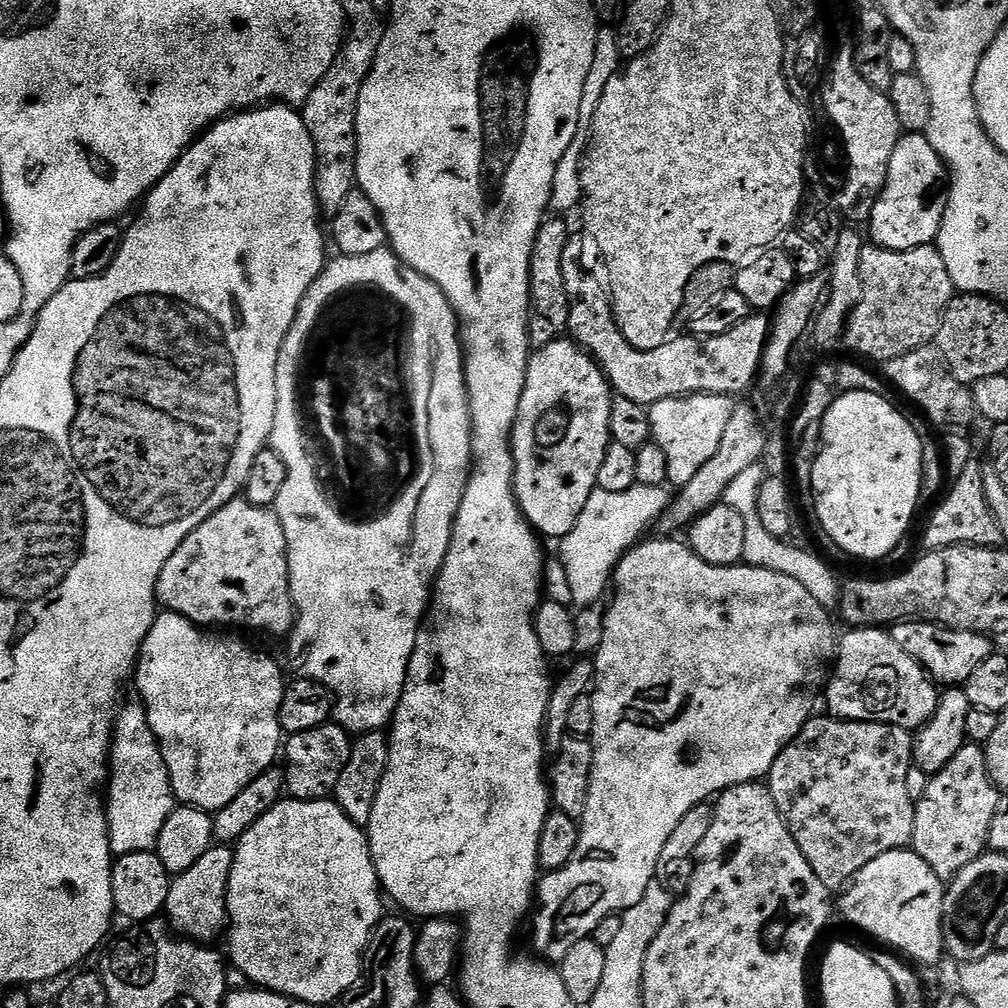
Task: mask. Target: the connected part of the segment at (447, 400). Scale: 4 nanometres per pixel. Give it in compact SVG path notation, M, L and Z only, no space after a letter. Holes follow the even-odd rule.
M388 246L374 250L374 254L337 255L335 259L325 263L320 277L314 286L310 286L278 354L276 399L280 402L280 416L274 416L274 427L292 428L292 432L284 432L284 456L288 456L288 436L296 440L296 448L292 448L296 456L286 463L286 482L282 482L282 494L278 494L274 511L286 534L290 594L292 605L296 607L296 622L286 640L288 660L296 667L295 675L299 679L316 680L332 693L335 723L349 734L359 734L387 729L402 698L412 645L430 606L434 578L440 575L440 568L444 565L458 506L468 485L468 473L472 470L472 415L464 381L462 336L452 307L440 287L414 269L404 267ZM360 287L380 289L367 295L359 292ZM359 348L364 348L364 364L360 364Z

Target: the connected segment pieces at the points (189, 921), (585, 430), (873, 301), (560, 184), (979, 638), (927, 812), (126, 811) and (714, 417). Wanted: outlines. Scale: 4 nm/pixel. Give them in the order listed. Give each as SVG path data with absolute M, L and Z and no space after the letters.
M211 846L194 866L172 880L164 912L173 933L205 946L225 935L226 925L229 923L228 883L233 855L231 847Z
M561 338L529 355L526 386L522 390L516 425L512 427L512 461L516 467L512 483L525 520L541 537L563 538L570 534L574 522L578 522L578 514L582 514L586 501L596 489L602 458L606 458L606 450L612 443L610 410L613 399L614 393L604 371L575 340Z
M930 244L914 250L866 246L860 273L862 298L848 316L842 344L868 360L883 362L935 341L944 311L954 295L950 270L946 270L938 249Z
M612 26L601 27L598 38L596 39L596 49L594 50L594 66L590 66L590 74L586 78L586 86L582 86L582 106L580 107L580 113L578 114L578 134L574 134L574 142L570 142L570 150L566 150L566 154L562 154L562 162L558 162L558 170L554 170L554 186L552 187L552 203L551 207L553 209L557 208L560 212L568 212L571 208L579 209L581 207L584 191L582 190L582 174L581 170L584 169L584 156L588 153L588 141L592 135L592 119L594 118L594 110L598 110L598 102L602 102L602 90L606 90L606 82L610 82L610 78L614 78L617 72L620 71L622 67L622 57L620 55L620 37L618 35L617 29Z
M919 618L897 622L891 625L890 631L894 642L898 642L910 658L917 660L940 686L964 685L970 674L974 674L974 670L978 670L978 666L982 666L982 662L994 652L993 641L985 633L959 632L956 628L937 626Z
M965 742L962 750L958 750L958 754L954 754L954 759L946 766L946 770L942 770L937 776L931 777L927 781L928 785L924 788L924 793L919 793L916 800L916 813L914 814L914 834L910 845L911 851L918 854L918 858L922 858L922 862L926 862L926 866L930 866L930 870L934 870L934 874L938 874L938 878L945 882L950 882L962 870L966 870L966 866L970 866L970 862L974 862L979 856L984 855L989 851L988 839L990 838L990 826L994 822L994 814L998 810L998 802L1002 795L1001 789L996 787L996 784L988 776L986 770L986 754L983 747L971 742Z
M125 703L116 717L110 775L106 785L108 834L112 838L112 851L117 857L131 852L153 851L162 826L166 825L174 809L171 778L160 744L154 730L150 730L143 703L135 703Z
M675 396L662 402L654 402L648 408L652 427L652 440L666 454L668 484L683 486L718 454L718 442L730 423L734 400L731 396Z

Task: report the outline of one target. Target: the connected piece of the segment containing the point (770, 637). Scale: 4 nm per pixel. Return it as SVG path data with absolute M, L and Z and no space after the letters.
M645 539L624 553L614 573L616 597L613 598L612 605L607 605L601 646L594 653L595 681L591 693L594 702L594 730L590 737L594 750L594 770L590 774L590 798L586 798L586 814L578 822L578 850L574 850L574 858L570 858L566 866L539 877L534 893L534 911L530 916L535 955L552 962L566 958L566 950L570 950L574 942L589 939L602 918L619 916L630 906L634 906L634 902L641 900L642 894L646 894L646 890L657 879L656 868L661 867L662 846L666 846L670 834L689 810L711 801L727 788L739 784L755 784L767 777L778 754L784 751L785 746L800 733L802 726L806 726L806 722L817 711L816 691L819 688L821 691L826 680L826 669L838 647L838 631L828 617L831 616L829 609L822 607L799 582L794 582L794 578L786 578L786 574L774 574L774 570L753 568L743 562L734 568L710 566L710 562L702 562L702 558L698 558L698 554L694 554L694 550L683 539L660 539L664 540Z

